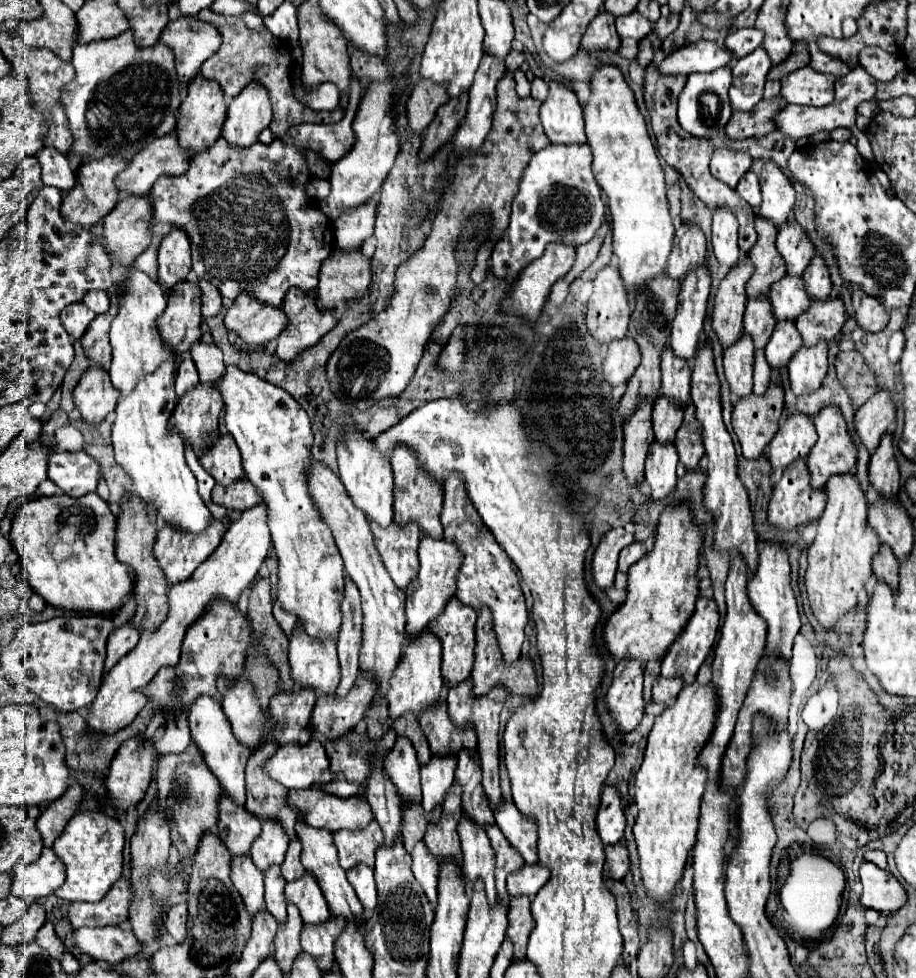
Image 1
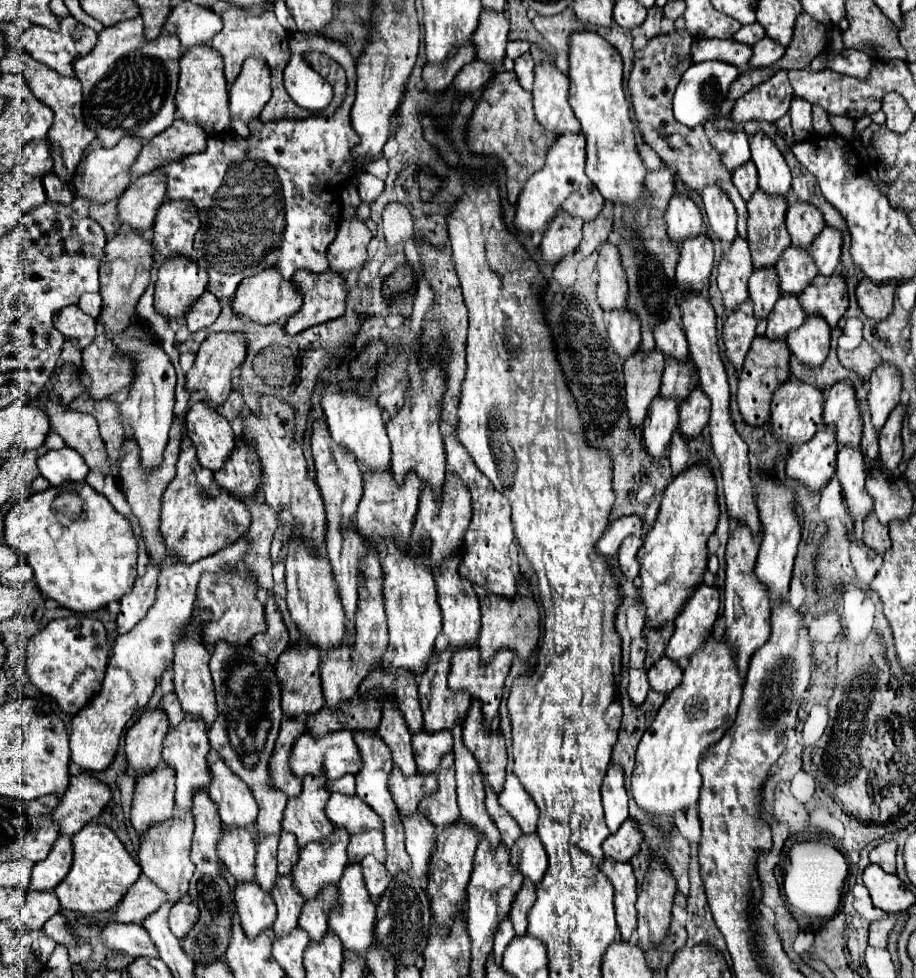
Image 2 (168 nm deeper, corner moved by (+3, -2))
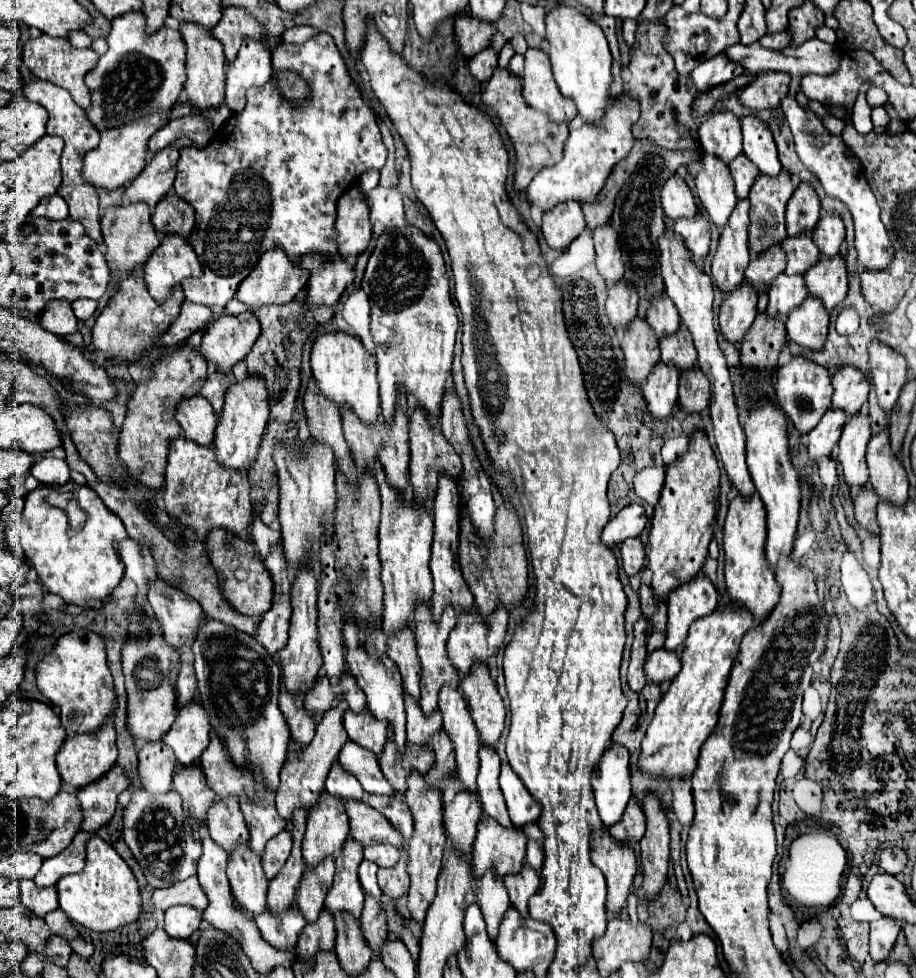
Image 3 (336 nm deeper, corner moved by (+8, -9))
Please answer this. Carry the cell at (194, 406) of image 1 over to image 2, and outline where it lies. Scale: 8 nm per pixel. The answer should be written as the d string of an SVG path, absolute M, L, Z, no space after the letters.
M215 333L209 335L193 363L193 367L187 371L187 381L185 387L193 393L203 393L205 401L209 407L219 407L231 393L231 371L237 369L245 359L245 339L243 335L233 335L233 333Z

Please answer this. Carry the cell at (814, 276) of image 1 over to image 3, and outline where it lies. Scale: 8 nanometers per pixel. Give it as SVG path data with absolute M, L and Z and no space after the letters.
M838 212L822 214L814 228L814 242L820 248L822 256L834 256L844 242L844 222Z

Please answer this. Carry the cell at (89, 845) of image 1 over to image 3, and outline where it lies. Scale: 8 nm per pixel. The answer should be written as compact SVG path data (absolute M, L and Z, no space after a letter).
M92 836L88 842L86 868L80 874L64 876L62 880L58 880L56 888L58 888L60 908L68 914L68 918L94 932L120 930L136 922L142 912L142 898L132 870L118 856L118 852L100 836Z

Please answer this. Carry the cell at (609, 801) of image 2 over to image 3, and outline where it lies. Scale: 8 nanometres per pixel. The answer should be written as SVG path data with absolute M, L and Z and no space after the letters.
M610 744L592 774L598 814L606 826L612 826L622 818L624 808L632 798L628 758L630 754L626 746Z

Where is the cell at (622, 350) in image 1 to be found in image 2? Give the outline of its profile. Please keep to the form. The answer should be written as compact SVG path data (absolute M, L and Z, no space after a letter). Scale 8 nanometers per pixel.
M613 311L609 317L609 341L617 357L627 359L637 353L641 343L639 323L631 319L629 311Z

